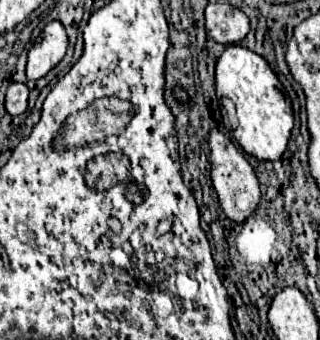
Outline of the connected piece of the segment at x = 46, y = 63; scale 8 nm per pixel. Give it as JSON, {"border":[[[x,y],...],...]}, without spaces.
{"border":[[[60,21],[48,23],[38,41],[28,51],[26,77],[28,79],[44,77],[52,67],[56,67],[62,61],[66,49],[68,49],[68,35],[64,31],[64,25]]]}

